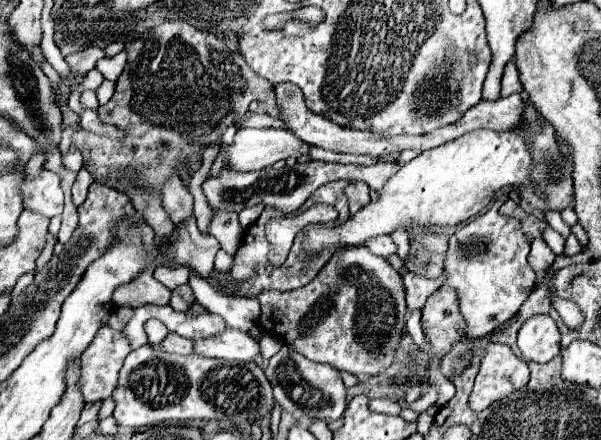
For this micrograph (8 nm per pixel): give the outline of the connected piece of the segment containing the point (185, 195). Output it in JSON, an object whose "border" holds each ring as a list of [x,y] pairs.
{"border":[[[171,174],[163,188],[161,188],[161,204],[165,212],[171,216],[173,224],[183,222],[187,216],[193,214],[193,196],[189,190],[185,190],[181,178],[177,174]]]}

